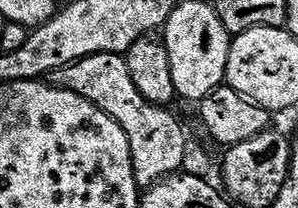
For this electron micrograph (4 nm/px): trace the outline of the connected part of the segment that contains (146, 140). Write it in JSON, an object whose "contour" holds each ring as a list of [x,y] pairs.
{"contour":[[[100,52],[98,56],[86,56],[60,69],[60,87],[69,89],[70,92],[78,92],[83,98],[87,98],[99,108],[104,108],[114,120],[118,120],[125,128],[131,142],[131,154],[134,165],[150,168],[154,177],[161,178],[166,174],[172,174],[180,169],[183,162],[183,154],[186,146],[191,142],[190,137],[185,137],[185,128],[169,113],[170,109],[147,102],[139,90],[135,90],[135,82],[131,82],[128,71],[114,78],[114,100],[109,100],[109,67],[121,68],[123,64],[120,55],[111,52]]]}

